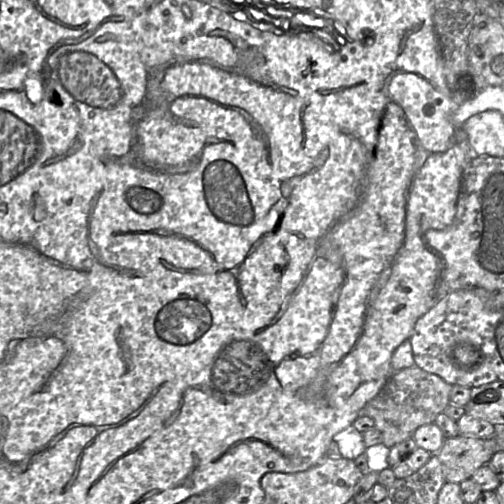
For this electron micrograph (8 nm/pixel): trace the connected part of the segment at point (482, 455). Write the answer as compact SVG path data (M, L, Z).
M458 435L445 439L442 447L436 454L442 464L443 474L446 482L461 483L471 478L473 473L481 466L487 464L492 458L495 447L495 437L482 439Z

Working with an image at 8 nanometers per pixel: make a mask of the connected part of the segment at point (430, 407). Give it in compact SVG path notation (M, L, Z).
M413 365L393 372L380 392L365 405L362 414L373 419L374 427L382 433L383 444L391 448L412 437L418 427L433 423L444 412L450 404L452 386L440 376Z

